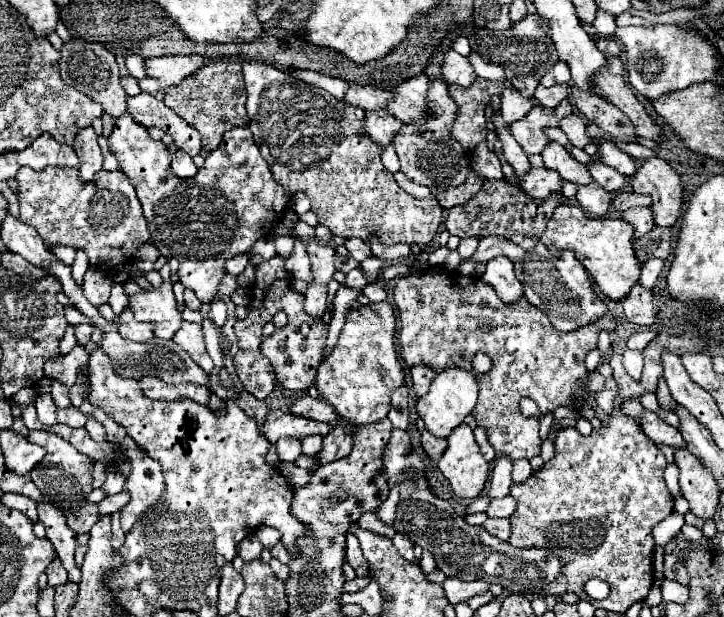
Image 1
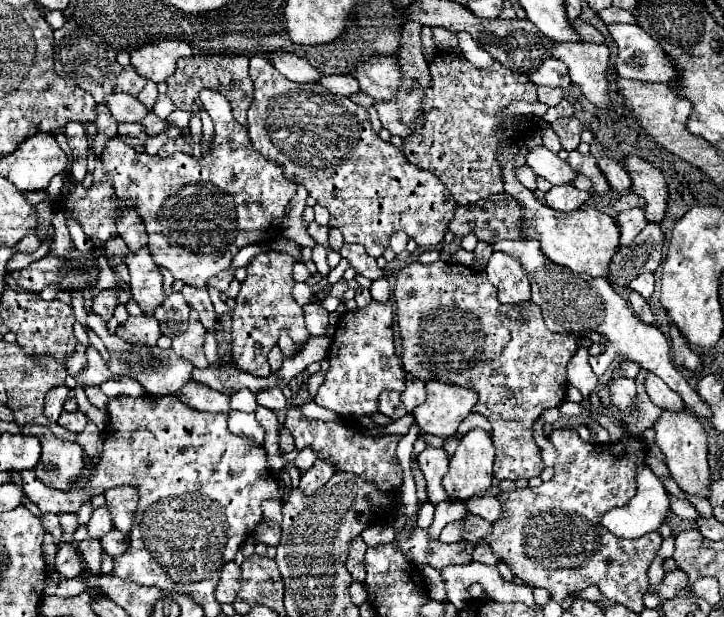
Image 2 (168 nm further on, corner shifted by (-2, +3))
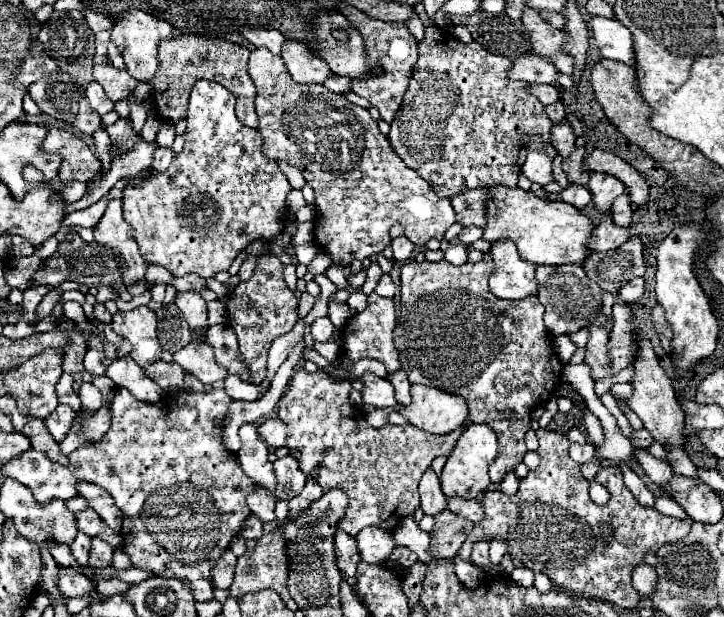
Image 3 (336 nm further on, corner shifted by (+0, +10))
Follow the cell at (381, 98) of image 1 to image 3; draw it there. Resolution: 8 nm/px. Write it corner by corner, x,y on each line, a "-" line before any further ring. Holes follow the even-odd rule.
288,40
282,50
282,60
296,82
314,82
324,84
332,74
330,66
322,60
312,56
302,42

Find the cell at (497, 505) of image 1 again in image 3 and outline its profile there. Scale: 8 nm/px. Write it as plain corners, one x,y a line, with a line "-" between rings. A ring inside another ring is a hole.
448,498
448,508
472,522
480,522
484,518
484,506
480,500
468,500
468,498

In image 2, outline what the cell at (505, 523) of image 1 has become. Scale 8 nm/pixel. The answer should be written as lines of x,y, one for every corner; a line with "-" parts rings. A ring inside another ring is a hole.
466,515
462,519
462,539
464,541
478,541
480,537
488,535
492,531
492,523
488,521
482,521
480,517
476,515

